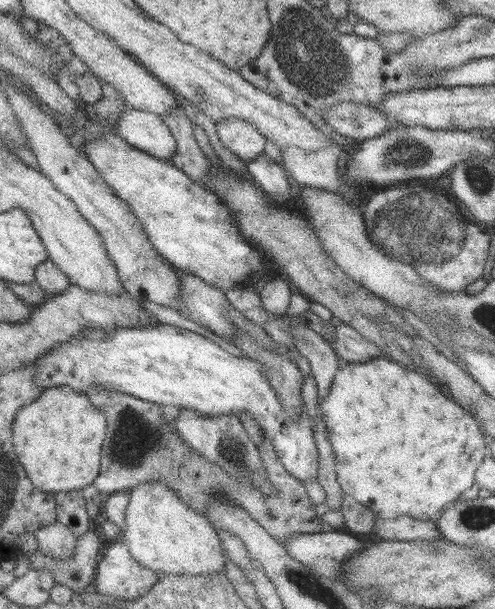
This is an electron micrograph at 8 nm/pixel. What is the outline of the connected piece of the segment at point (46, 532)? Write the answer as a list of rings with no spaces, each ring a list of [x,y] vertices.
[[[59,521],[47,525],[34,533],[38,549],[44,554],[57,560],[68,559],[75,555],[77,535]]]

